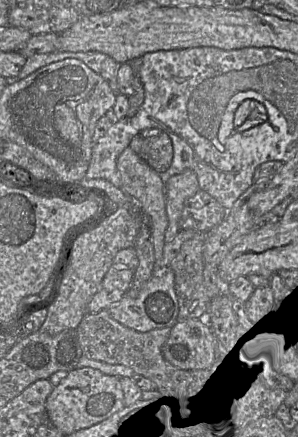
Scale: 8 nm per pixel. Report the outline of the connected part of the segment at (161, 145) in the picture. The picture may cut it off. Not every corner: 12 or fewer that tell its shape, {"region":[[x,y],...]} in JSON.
{"region":[[140,131],[131,149],[157,173],[173,159],[170,137]]}

